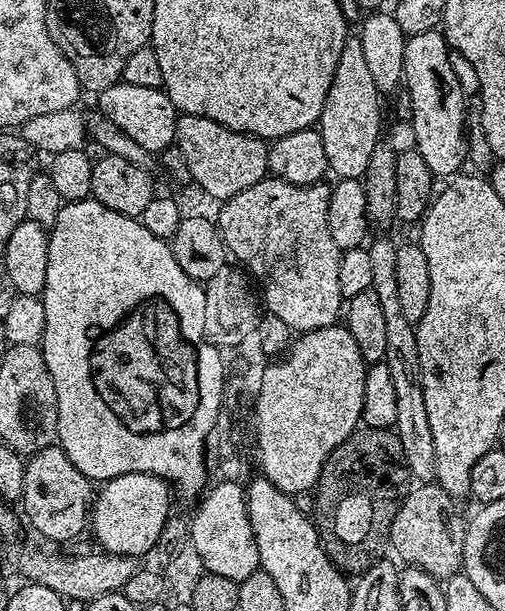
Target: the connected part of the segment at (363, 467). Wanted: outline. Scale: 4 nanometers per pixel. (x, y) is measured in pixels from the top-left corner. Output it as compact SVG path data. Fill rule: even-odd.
M365 427L353 431L350 438L342 441L338 449L334 449L328 455L324 468L320 474L320 480L316 483L314 494L316 496L316 510L314 522L320 533L320 541L332 562L345 573L359 573L372 566L381 558L380 550L389 546L390 525L400 508L400 502L410 490L410 476L408 467L404 464L402 445L398 441L395 430L387 427ZM344 517L362 517L366 527L366 535L356 533L356 543L350 539L354 535L346 535L348 543L342 543L344 539Z

